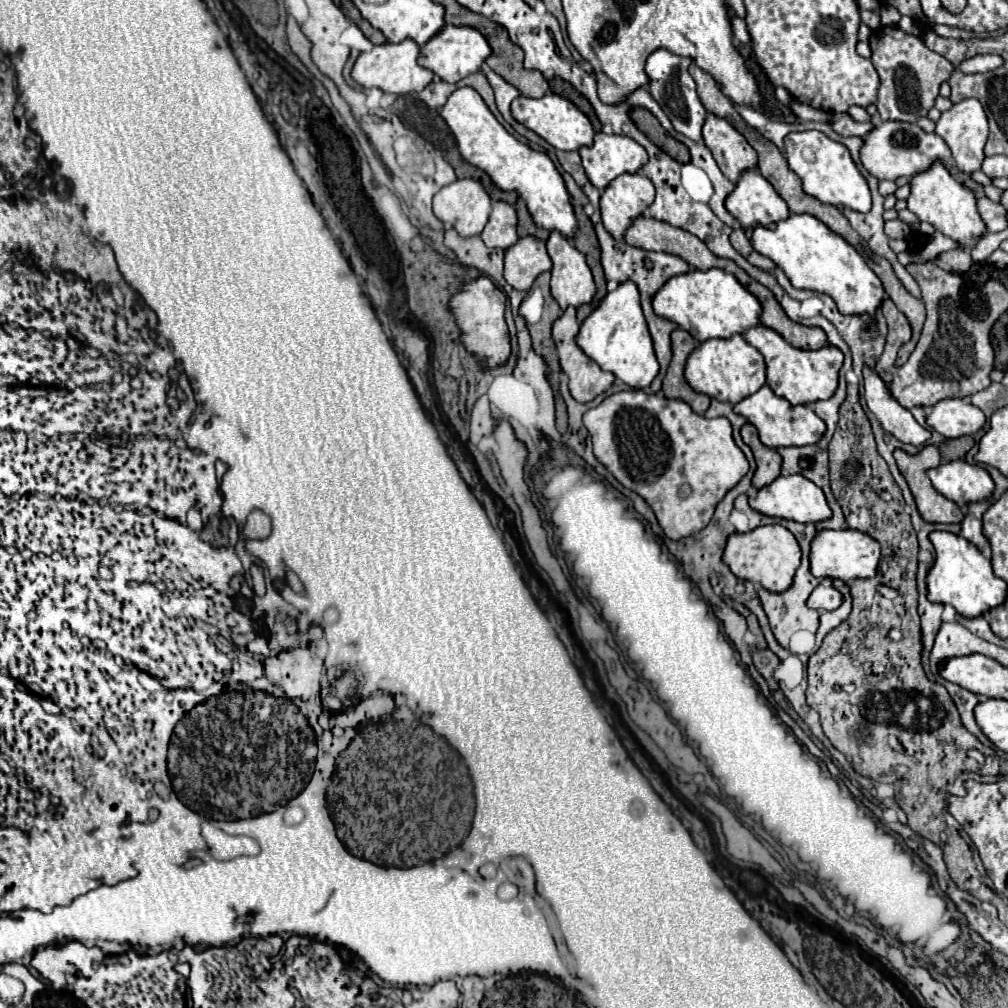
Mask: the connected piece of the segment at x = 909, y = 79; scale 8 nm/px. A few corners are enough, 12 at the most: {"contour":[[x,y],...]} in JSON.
{"contour":[[900,27],[870,37],[884,121],[916,123],[952,65]]}

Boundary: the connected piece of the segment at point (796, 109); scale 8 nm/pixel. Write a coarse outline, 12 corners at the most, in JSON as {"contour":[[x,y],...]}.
{"contour":[[792,99],[788,107],[800,121],[828,121],[828,113]]}

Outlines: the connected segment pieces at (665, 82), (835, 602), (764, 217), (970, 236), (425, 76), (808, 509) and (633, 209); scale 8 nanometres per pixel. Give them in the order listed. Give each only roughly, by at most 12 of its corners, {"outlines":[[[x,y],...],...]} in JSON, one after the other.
{"outlines":[[[656,49],[648,93],[678,133],[702,141],[706,109],[690,57]],[[818,585],[806,601],[816,611],[832,611],[842,603],[834,587]],[[756,169],[740,173],[724,205],[746,227],[790,215]],[[940,159],[910,179],[908,209],[966,249],[986,233],[974,191]],[[412,39],[358,55],[352,79],[366,89],[406,95],[434,73],[416,63]],[[780,475],[750,497],[762,515],[816,523],[832,515],[822,489]],[[622,173],[602,191],[606,231],[624,229],[654,201],[642,173]]]}

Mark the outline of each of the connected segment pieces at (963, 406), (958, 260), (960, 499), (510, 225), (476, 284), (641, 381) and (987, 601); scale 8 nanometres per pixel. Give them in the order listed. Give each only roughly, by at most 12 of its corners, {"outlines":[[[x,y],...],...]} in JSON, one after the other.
{"outlines":[[[942,399],[926,423],[946,439],[972,435],[984,421],[968,399]],[[946,251],[934,261],[950,273],[964,273],[972,265],[970,253]],[[964,459],[926,471],[958,505],[986,499],[994,481]],[[494,201],[480,237],[492,249],[518,241],[514,207]],[[488,277],[450,301],[464,347],[488,367],[504,363],[510,341],[504,291]],[[632,281],[584,319],[578,347],[634,389],[658,375]],[[928,535],[936,557],[928,601],[976,617],[1006,597],[1006,583],[968,539]]]}

